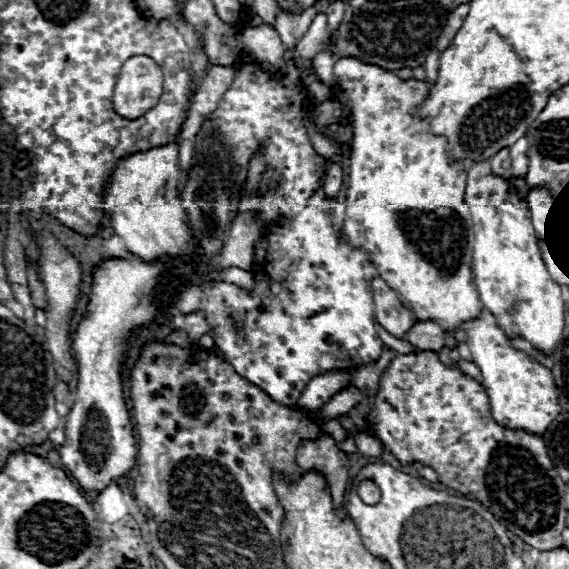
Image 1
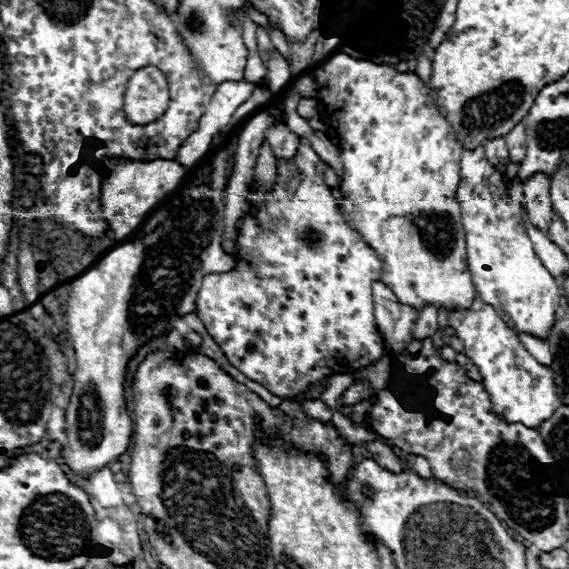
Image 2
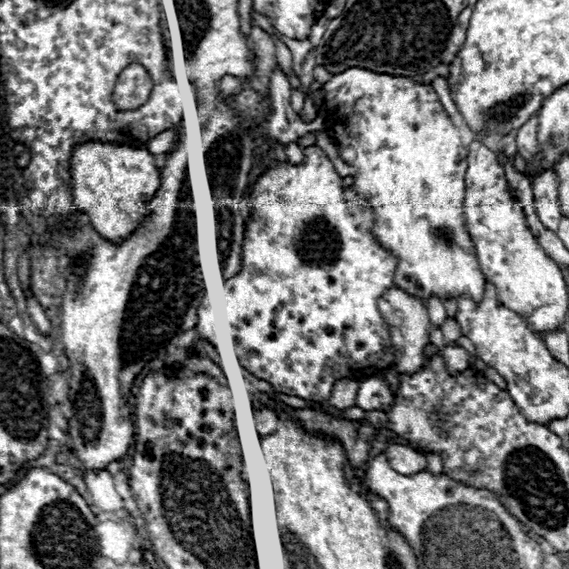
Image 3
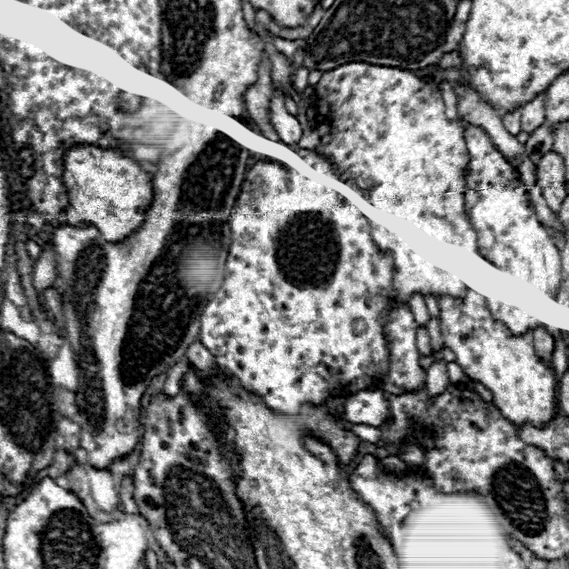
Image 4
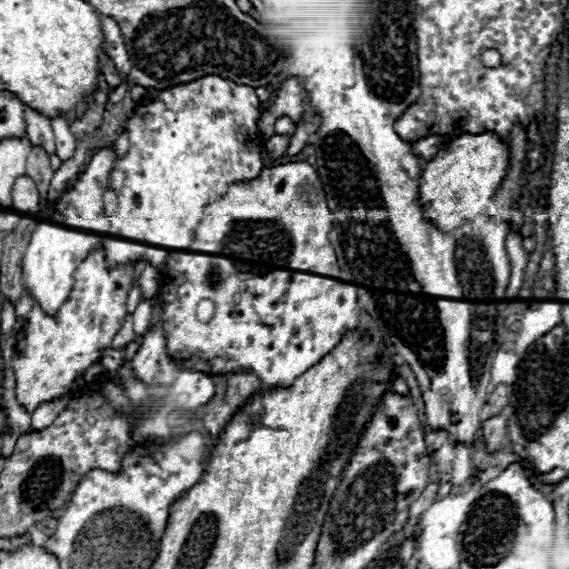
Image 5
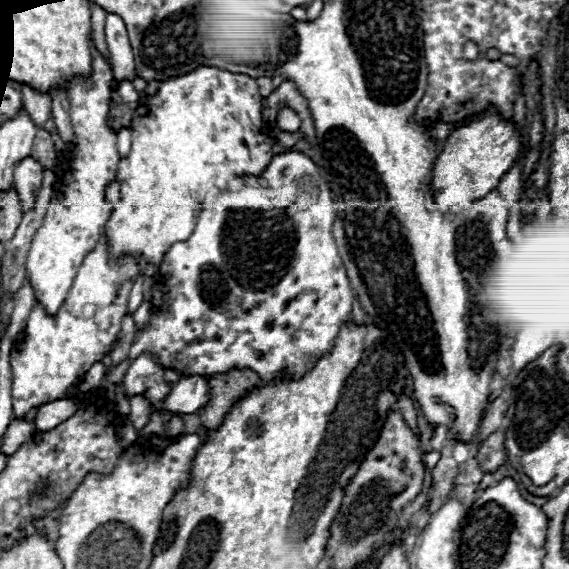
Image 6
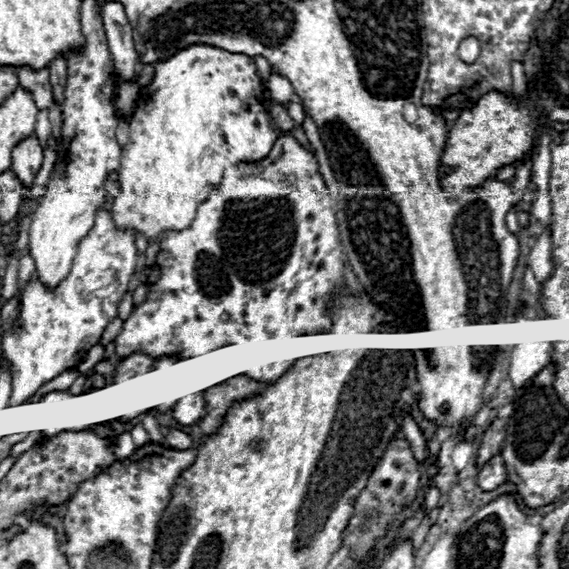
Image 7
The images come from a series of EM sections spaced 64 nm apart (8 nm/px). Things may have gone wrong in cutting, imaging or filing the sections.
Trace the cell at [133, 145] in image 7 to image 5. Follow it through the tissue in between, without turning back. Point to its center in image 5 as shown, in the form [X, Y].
[180, 149]

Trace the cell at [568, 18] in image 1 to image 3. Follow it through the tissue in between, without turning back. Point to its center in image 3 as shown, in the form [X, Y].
[528, 35]

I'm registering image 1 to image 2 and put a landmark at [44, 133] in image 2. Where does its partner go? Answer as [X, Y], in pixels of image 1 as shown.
[37, 125]

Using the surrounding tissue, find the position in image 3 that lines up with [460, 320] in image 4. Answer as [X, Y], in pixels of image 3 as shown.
[474, 309]

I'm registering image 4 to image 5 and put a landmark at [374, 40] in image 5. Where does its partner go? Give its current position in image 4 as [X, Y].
[195, 29]

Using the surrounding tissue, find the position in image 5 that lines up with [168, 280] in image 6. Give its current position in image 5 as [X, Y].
[169, 271]

